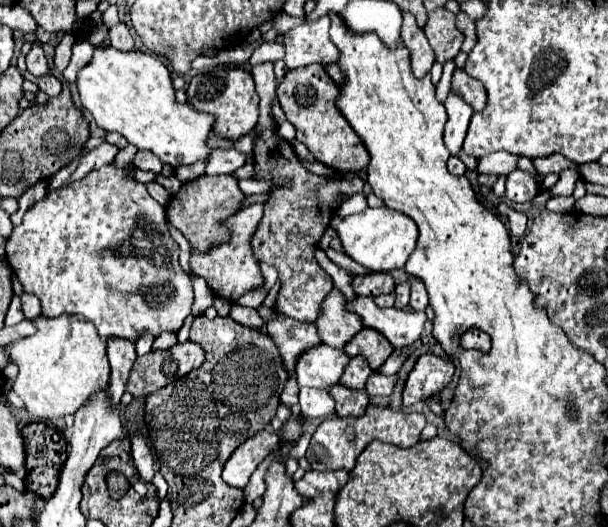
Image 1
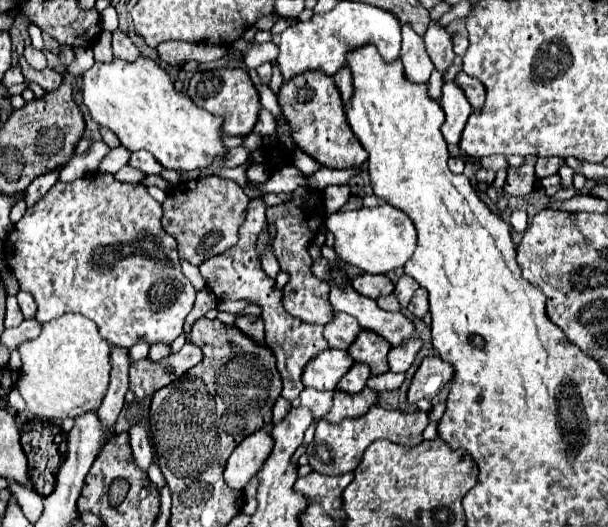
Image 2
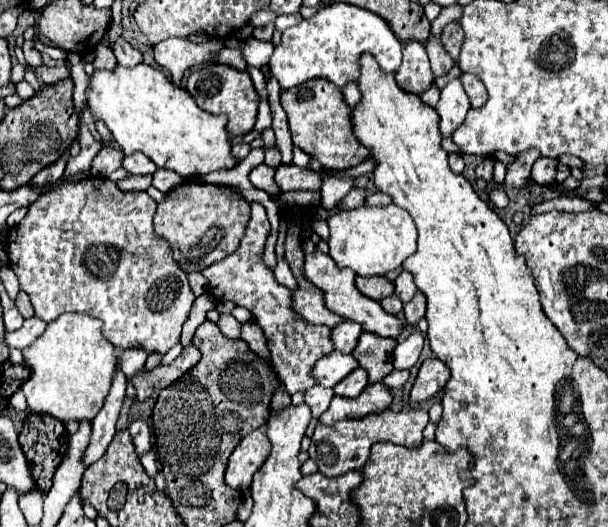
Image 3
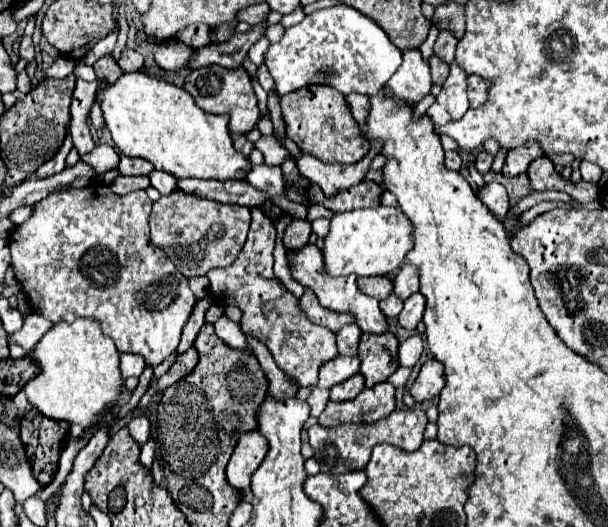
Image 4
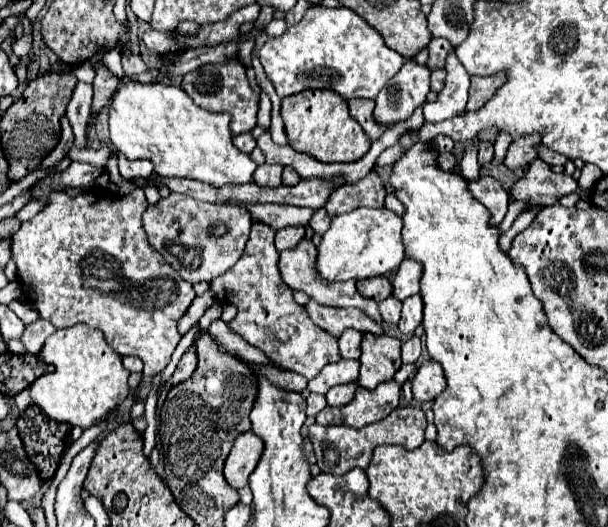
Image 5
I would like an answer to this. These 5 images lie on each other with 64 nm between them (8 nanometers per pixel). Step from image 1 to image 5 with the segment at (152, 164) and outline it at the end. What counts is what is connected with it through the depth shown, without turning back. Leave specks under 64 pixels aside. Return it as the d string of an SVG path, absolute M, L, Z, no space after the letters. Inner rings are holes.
M118 154L118 168L124 180L134 178L148 178L152 174L152 162L148 160L128 160L122 154Z

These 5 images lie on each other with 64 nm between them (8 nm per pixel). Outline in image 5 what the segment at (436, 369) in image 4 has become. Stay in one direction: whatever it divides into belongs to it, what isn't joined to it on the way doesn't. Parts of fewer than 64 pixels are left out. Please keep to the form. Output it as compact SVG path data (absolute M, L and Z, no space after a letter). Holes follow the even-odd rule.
M436 360L424 362L412 380L412 394L418 402L434 400L444 388L446 388L444 370Z

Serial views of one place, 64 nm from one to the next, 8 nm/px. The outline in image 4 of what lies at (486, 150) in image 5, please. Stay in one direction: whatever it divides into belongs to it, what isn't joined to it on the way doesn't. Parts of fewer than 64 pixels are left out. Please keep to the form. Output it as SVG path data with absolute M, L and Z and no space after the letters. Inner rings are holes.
M480 152L478 158L476 158L476 170L478 170L482 176L486 176L486 174L490 172L490 168L492 168L492 160L494 160L492 154Z

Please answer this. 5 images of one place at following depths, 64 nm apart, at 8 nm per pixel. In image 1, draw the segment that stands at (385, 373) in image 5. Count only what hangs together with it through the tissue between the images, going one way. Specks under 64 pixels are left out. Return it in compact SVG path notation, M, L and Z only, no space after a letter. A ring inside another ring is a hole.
M362 328L346 346L344 352L352 358L352 356L364 356L370 364L372 370L378 370L384 360L394 352L394 346L378 334L378 330L372 328Z

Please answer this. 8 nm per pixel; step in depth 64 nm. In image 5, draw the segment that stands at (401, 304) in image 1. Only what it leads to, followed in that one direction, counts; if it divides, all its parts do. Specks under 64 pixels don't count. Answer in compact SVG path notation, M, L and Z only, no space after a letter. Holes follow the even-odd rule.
M404 258L404 262L400 264L400 268L396 272L396 278L392 282L392 288L394 288L392 294L398 300L404 300L404 298L420 292L420 274L422 274L420 264L412 262L410 258Z

